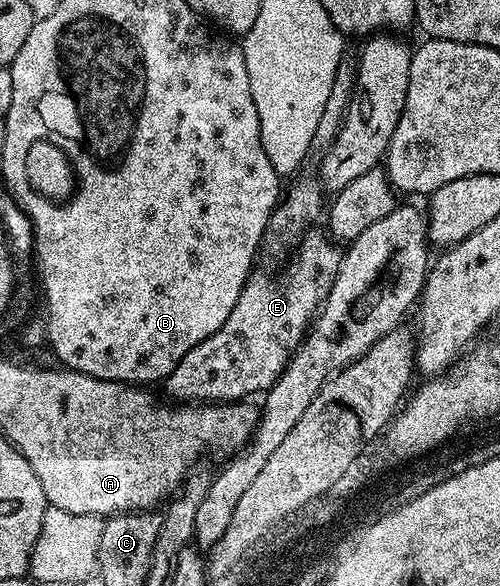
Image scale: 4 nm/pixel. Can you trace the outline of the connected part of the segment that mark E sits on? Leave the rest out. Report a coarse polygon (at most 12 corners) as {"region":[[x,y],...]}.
{"region":[[324,232],[289,273],[250,273],[227,323],[163,382],[233,403],[277,382],[325,304],[342,250]]}

